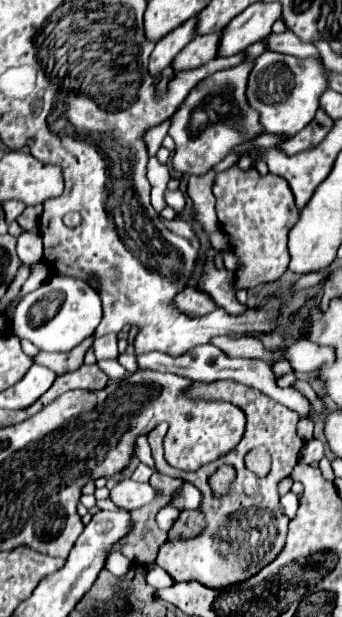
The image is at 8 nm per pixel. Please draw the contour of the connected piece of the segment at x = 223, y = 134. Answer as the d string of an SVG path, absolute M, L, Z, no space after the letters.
M238 64L234 68L204 78L180 104L180 108L172 116L172 124L168 130L168 134L176 142L172 164L178 172L198 176L206 174L232 150L234 144L252 140L254 136L262 134L262 128L258 124L258 112L248 106L244 94L250 68L252 64Z

